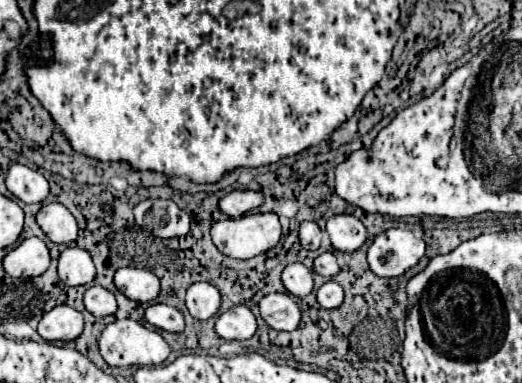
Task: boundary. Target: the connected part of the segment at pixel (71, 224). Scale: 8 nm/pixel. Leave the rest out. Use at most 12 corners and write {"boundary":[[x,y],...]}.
{"boundary":[[61,203],[43,205],[37,225],[53,243],[73,243],[77,223]]}

